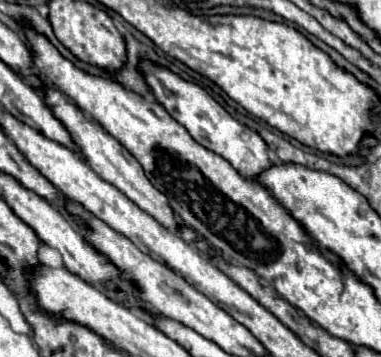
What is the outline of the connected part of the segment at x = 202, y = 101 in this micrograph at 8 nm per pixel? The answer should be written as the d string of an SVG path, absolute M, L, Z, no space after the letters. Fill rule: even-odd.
M142 62L140 70L144 72L146 82L152 88L152 94L158 98L158 102L168 110L168 114L176 122L180 122L190 132L190 136L198 144L220 154L234 168L238 168L238 172L242 172L242 176L250 176L250 180L260 184L262 168L270 168L270 164L274 164L268 158L268 148L266 148L266 142L260 138L260 134L256 134L246 124L240 124L206 90L202 90L200 86L196 86L192 82L182 80L178 74L166 70L162 66L156 66L152 62Z

